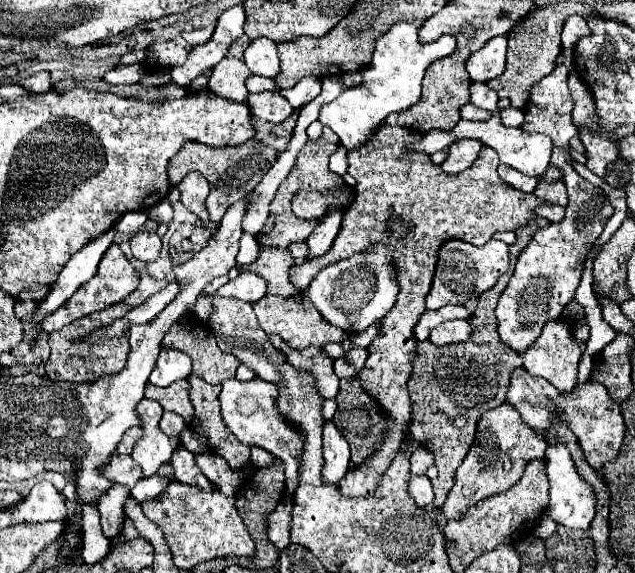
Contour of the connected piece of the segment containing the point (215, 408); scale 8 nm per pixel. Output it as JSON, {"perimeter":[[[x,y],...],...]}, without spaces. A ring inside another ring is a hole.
{"perimeter":[[[191,374],[187,378],[187,382],[191,386],[189,388],[189,398],[191,398],[191,404],[195,408],[195,414],[193,414],[193,420],[191,420],[189,428],[195,430],[195,434],[199,434],[201,438],[205,438],[207,440],[207,448],[213,454],[225,458],[233,472],[239,472],[249,462],[249,446],[241,446],[241,442],[227,430],[227,426],[225,426],[225,422],[221,418],[221,408],[219,408],[219,398],[217,398],[221,386],[211,386],[201,376],[195,376],[195,374]]]}

